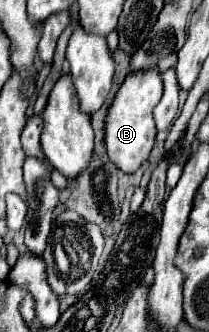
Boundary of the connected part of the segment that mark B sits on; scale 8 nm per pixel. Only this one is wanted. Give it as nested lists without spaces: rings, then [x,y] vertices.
[[[155,69],[131,71],[123,85],[119,87],[105,119],[105,147],[109,159],[123,171],[135,173],[149,157],[153,143],[155,143],[155,123],[153,123],[153,109],[163,95],[163,81],[161,73]]]

